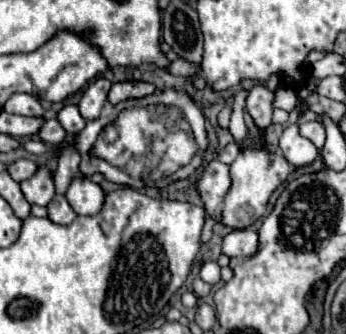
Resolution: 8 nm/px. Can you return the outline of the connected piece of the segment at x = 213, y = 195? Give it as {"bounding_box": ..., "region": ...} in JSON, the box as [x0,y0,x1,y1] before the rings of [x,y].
{"bounding_box":[197,160,231,243],"region":[[[213,160],[207,164],[203,178],[199,180],[197,186],[201,200],[205,202],[207,212],[206,221],[201,235],[201,243],[207,243],[213,235],[213,226],[215,224],[215,216],[220,213],[223,200],[227,196],[227,192],[231,190],[231,174],[229,174],[229,166]]]}

